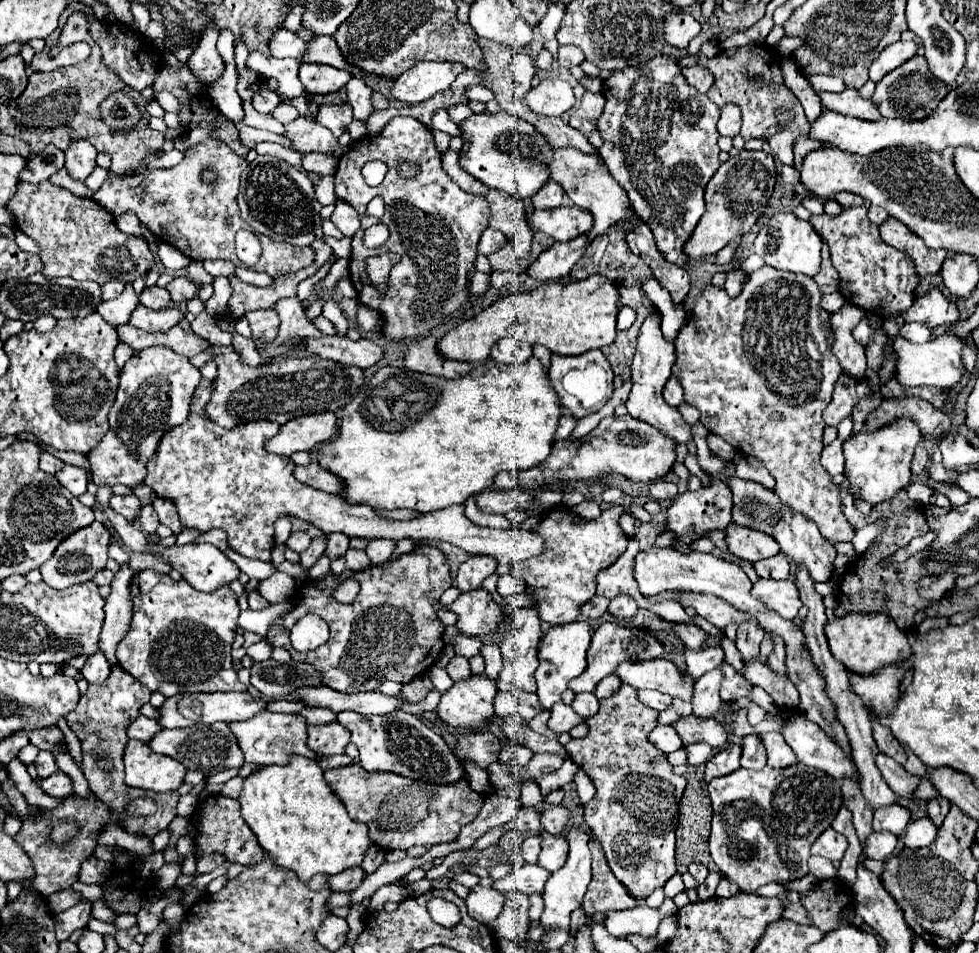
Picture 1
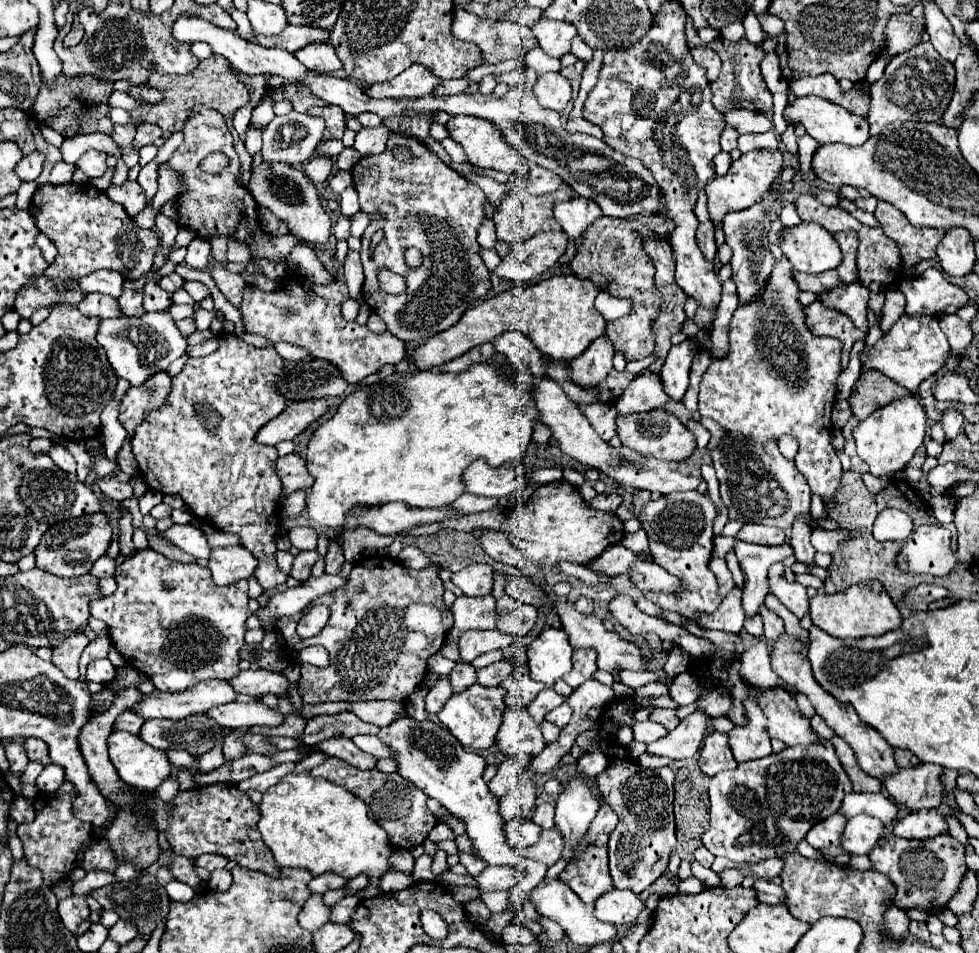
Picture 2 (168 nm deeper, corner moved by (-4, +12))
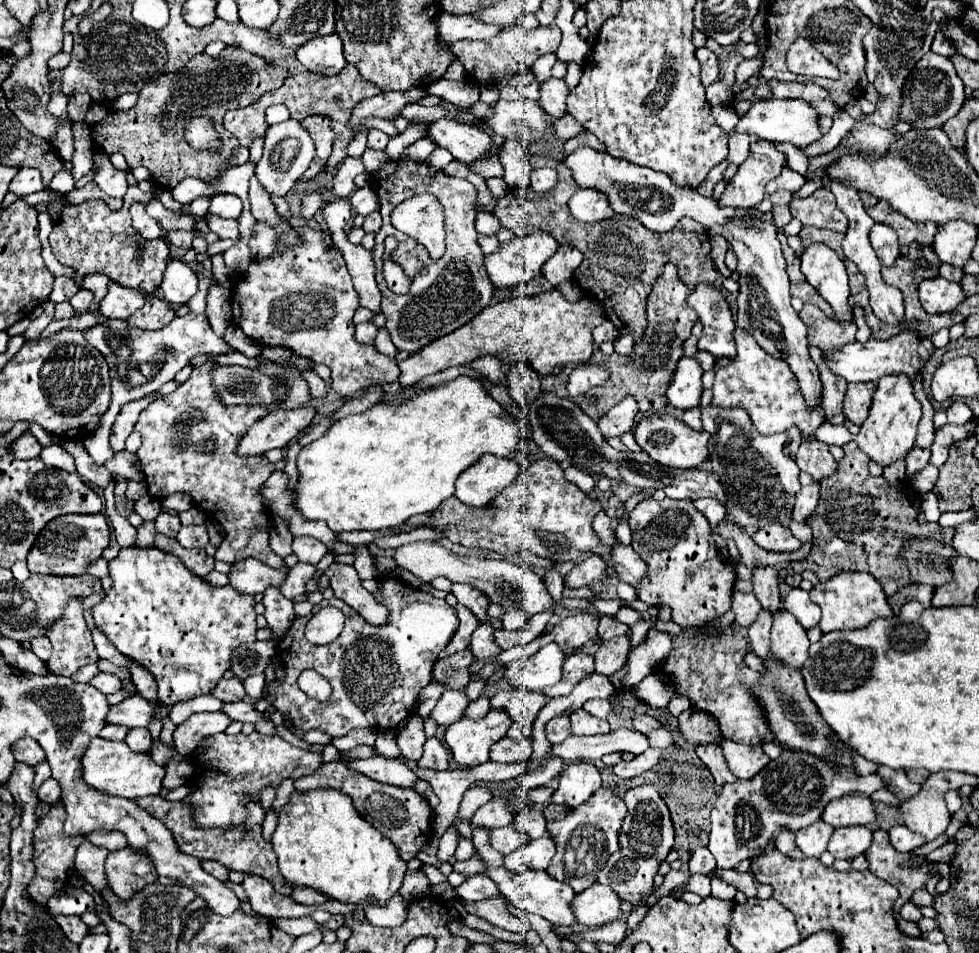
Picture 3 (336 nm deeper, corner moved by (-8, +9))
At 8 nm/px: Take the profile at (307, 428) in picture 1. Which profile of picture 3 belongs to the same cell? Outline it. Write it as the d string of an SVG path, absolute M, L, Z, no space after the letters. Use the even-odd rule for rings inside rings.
M304 406L298 410L276 410L254 422L238 442L238 456L262 456L272 448L284 448L290 440L310 426L316 410Z

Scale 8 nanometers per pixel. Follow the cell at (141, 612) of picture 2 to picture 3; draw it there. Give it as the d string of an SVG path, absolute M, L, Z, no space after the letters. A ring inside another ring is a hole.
M122 548L120 554L108 562L108 568L114 584L106 598L92 608L94 622L124 656L140 662L154 674L158 682L158 702L166 706L200 694L210 694L222 674L230 668L232 650L256 640L254 596L240 594L232 586L214 588L206 584L202 578L188 572L174 554L158 548Z

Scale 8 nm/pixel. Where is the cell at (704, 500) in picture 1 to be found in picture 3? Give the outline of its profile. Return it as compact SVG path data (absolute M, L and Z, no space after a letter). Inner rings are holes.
M644 500L630 512L628 524L632 528L630 546L648 566L646 580L636 586L642 602L668 606L678 626L698 626L730 610L736 570L730 562L722 562L706 516L690 500Z

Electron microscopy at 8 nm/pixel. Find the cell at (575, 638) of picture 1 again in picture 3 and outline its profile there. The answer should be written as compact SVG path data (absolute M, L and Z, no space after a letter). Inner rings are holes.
M548 644L528 658L510 662L504 670L504 678L512 688L540 692L546 686L554 686L562 678L562 664L564 654L560 648L556 644Z

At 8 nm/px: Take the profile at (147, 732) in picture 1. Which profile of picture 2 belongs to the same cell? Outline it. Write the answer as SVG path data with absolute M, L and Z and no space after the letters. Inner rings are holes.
M122 713L118 715L118 719L114 721L114 731L128 731L132 735L138 735L138 729L142 729L144 725L144 717L138 717L138 713Z

